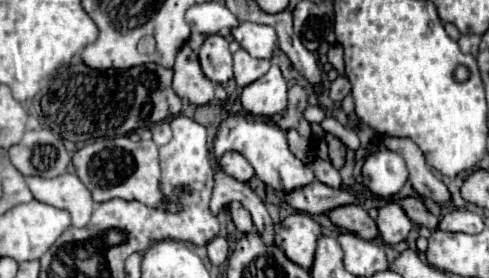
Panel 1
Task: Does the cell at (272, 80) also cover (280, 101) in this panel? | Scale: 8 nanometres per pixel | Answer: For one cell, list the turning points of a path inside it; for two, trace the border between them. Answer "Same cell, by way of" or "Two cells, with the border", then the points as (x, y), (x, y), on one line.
Same cell, by way of (269, 93)

